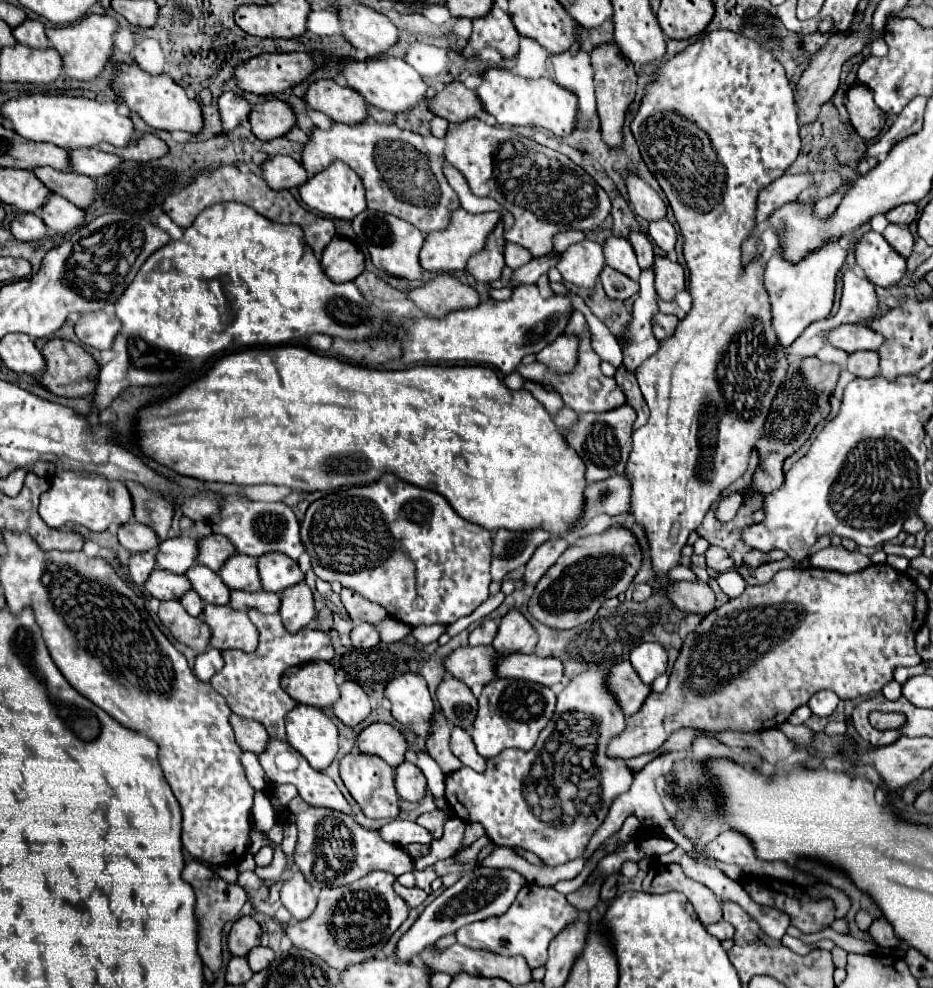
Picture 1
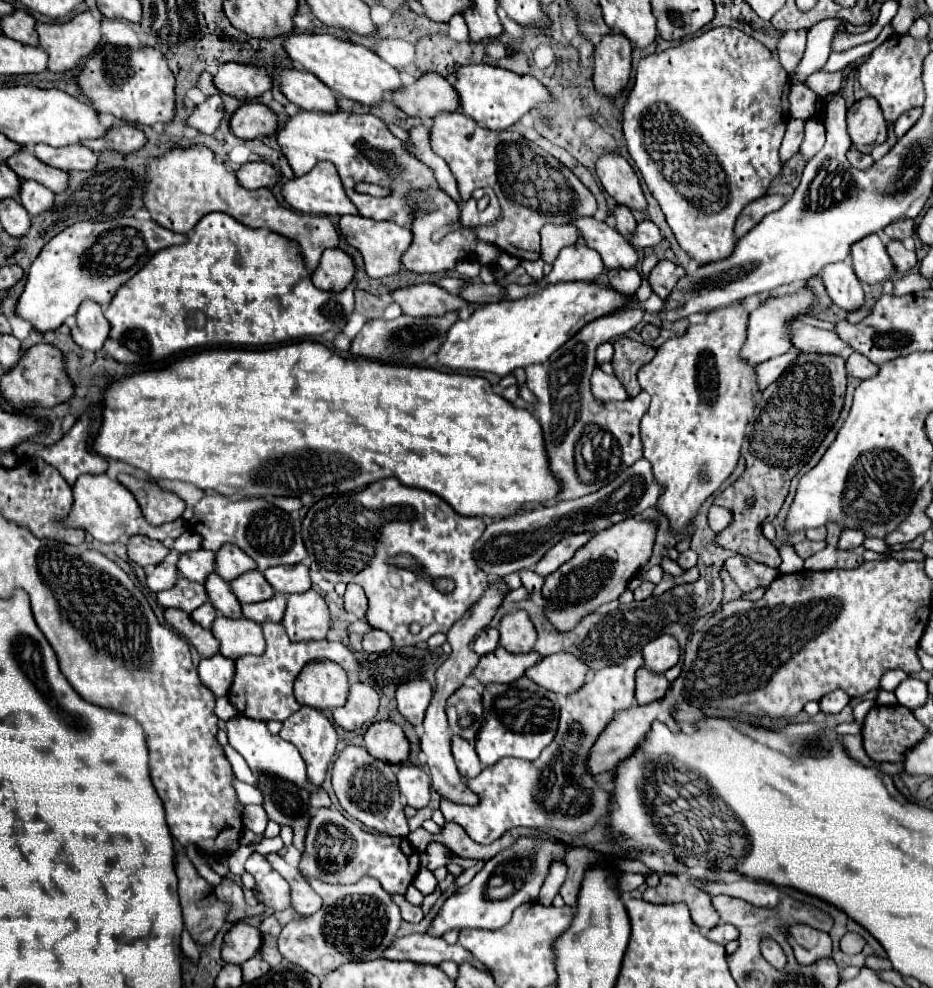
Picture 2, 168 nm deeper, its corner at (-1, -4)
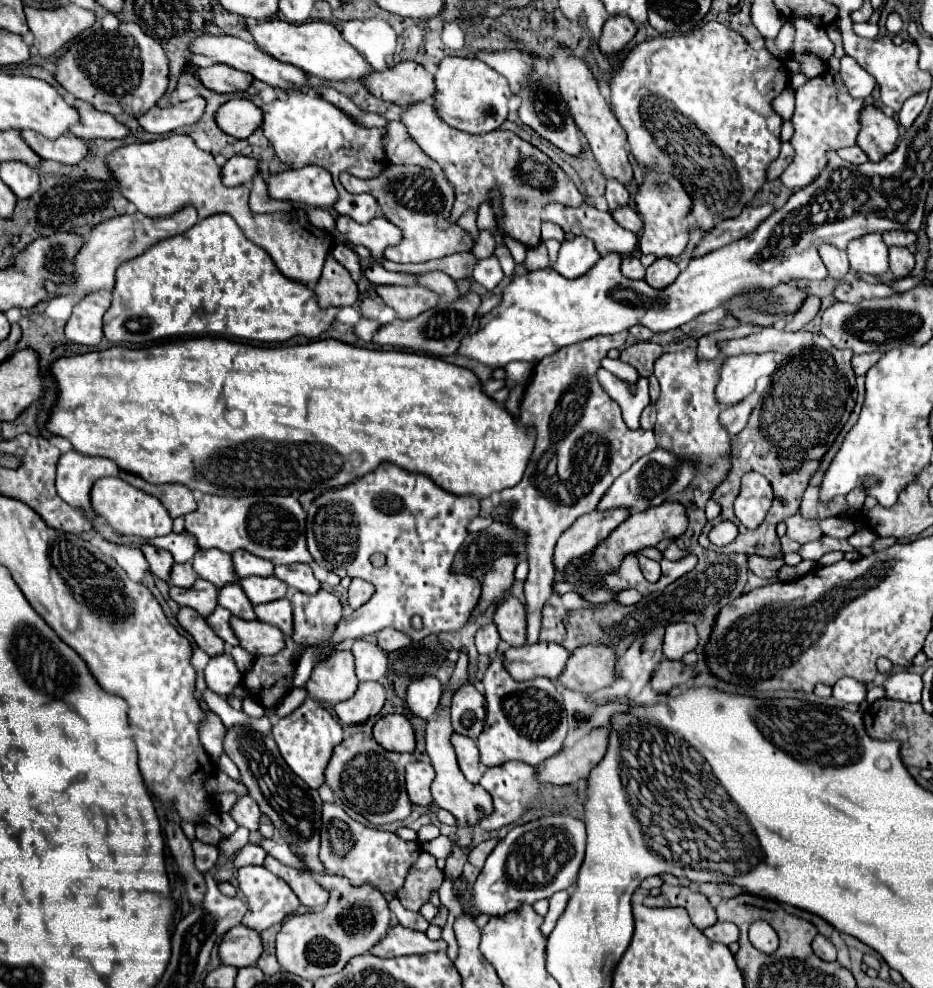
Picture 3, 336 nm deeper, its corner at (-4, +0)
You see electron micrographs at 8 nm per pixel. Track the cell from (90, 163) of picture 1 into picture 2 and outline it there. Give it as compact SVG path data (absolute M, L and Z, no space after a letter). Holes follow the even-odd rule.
M35 145L33 153L45 165L57 167L61 171L89 171L97 165L97 153L87 149L85 145L69 145L69 147L49 147L49 145Z

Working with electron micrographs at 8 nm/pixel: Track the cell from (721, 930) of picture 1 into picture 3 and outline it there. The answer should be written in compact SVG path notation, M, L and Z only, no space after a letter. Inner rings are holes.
M716 923L708 929L704 929L704 935L710 939L710 941L718 941L718 943L724 943L724 945L730 945L734 941L738 941L738 929L734 923Z

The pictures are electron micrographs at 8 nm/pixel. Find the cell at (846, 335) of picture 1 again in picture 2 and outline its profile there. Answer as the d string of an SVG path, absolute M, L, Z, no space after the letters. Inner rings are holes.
M795 325L791 331L793 347L805 353L823 353L823 355L843 355L845 349L851 349L835 331L825 331L811 325Z

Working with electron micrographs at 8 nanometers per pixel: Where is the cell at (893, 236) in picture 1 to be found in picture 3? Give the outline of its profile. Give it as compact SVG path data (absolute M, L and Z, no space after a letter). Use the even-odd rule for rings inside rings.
M892 247L888 263L890 263L890 271L902 279L908 277L914 269L914 255L906 247Z

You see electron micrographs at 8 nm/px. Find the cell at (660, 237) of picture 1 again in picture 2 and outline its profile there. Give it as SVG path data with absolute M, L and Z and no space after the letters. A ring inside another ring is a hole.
M645 219L645 221L637 223L637 233L633 235L631 245L653 247L653 245L659 245L659 243L663 243L663 235L661 235L661 229L653 221Z

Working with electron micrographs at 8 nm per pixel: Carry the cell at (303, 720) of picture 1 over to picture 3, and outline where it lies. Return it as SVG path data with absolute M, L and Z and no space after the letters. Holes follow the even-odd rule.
M306 699L296 711L290 715L276 719L272 723L272 737L288 763L288 767L310 787L318 789L324 783L324 769L332 757L332 749L342 743L344 731L340 723L314 699Z

